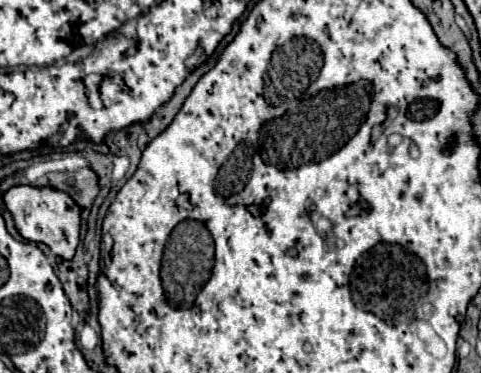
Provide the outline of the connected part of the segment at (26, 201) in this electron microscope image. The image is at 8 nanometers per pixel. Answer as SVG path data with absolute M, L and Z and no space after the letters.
M19 185L19 187L9 189L3 201L7 209L11 211L13 221L19 233L23 235L23 239L33 241L33 243L45 243L55 255L63 259L71 259L75 255L77 243L79 243L79 225L81 225L79 213L81 211L67 193L55 191L51 187L35 189L29 185Z

